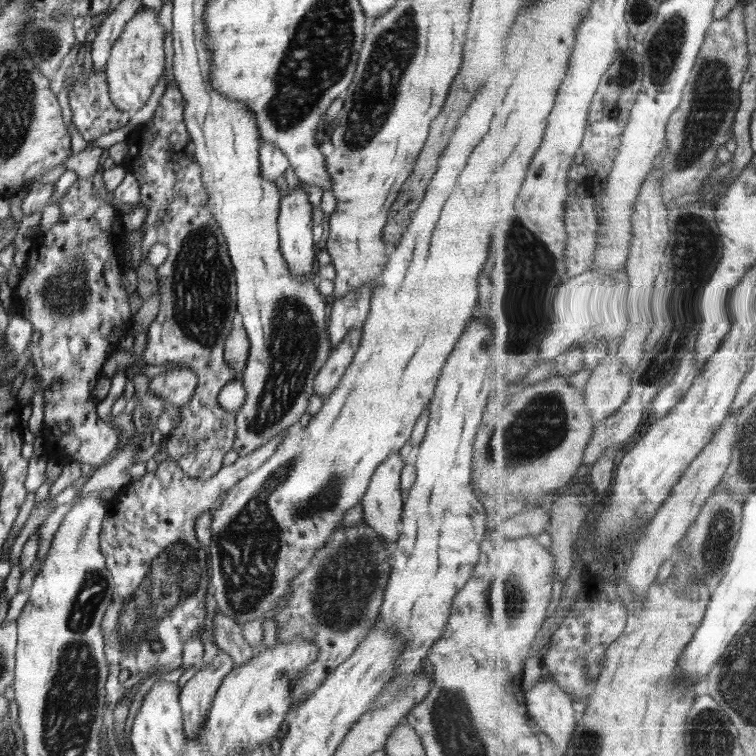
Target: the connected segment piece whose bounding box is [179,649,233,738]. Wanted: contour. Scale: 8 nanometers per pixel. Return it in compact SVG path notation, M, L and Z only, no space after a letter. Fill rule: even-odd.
M222 649L213 658L212 664L198 667L179 692L179 703L183 712L183 729L187 738L197 738L204 720L208 718L208 708L216 696L222 678L233 669L232 657Z

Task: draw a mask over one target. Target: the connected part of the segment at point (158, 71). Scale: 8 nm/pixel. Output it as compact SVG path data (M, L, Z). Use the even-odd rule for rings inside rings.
M143 7L124 27L122 34L111 48L105 71L108 82L108 93L112 103L130 115L142 108L160 77L164 75L166 66L166 50L164 50L164 30L158 22L158 12L154 8Z

